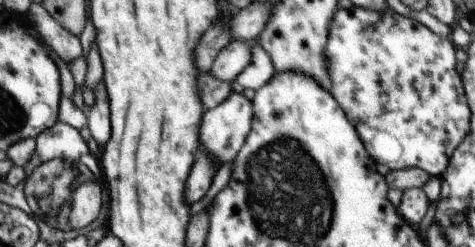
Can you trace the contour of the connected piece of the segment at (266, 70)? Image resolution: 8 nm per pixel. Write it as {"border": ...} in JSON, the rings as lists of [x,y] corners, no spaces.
{"border":[[[252,45],[252,61],[250,65],[238,75],[236,81],[244,89],[260,89],[276,75],[275,65],[271,55],[261,45]]]}

